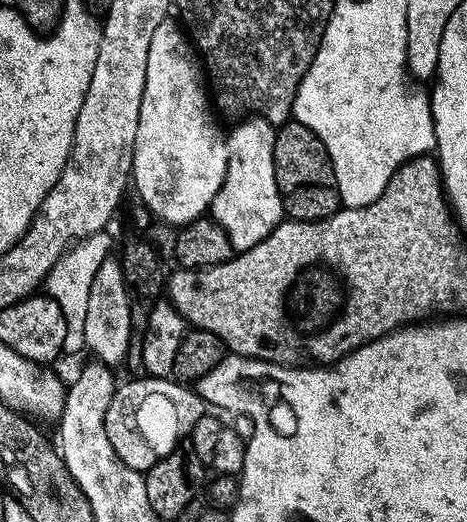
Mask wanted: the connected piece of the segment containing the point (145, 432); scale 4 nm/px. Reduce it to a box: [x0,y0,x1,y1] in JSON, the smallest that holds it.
[105,377,207,473]

